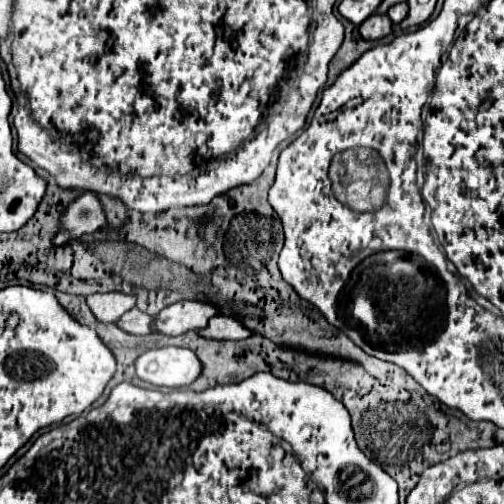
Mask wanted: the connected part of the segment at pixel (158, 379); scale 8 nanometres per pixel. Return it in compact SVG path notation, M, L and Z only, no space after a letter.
M160 347L136 359L136 375L158 387L188 387L202 375L202 361L190 349Z

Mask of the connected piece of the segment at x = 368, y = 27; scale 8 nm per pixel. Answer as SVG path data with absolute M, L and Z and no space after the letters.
M370 15L362 25L360 25L360 35L366 39L366 41L376 41L376 39L382 39L386 37L388 33L392 31L392 21L388 15Z

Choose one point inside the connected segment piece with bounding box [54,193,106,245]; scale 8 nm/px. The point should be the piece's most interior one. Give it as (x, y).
(84, 216)

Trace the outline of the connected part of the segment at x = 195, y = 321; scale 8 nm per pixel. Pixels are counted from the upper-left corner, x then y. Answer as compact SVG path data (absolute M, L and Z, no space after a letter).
M178 301L156 315L154 329L164 335L182 335L190 329L198 331L218 315L218 305L208 301Z

